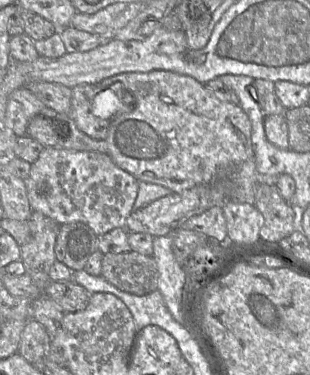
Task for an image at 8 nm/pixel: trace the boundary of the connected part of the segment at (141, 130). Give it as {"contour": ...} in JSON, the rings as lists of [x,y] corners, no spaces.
{"contour":[[[169,70],[149,72],[126,72],[104,79],[99,83],[102,91],[115,83],[123,84],[134,101],[132,108],[122,114],[114,114],[106,142],[107,154],[121,169],[130,173],[140,182],[159,184],[173,192],[182,192],[199,184],[210,182],[225,166],[236,166],[231,174],[233,181],[231,199],[254,204],[255,186],[263,180],[258,173],[251,141],[252,123],[240,105],[221,99],[205,84],[195,78]]]}

